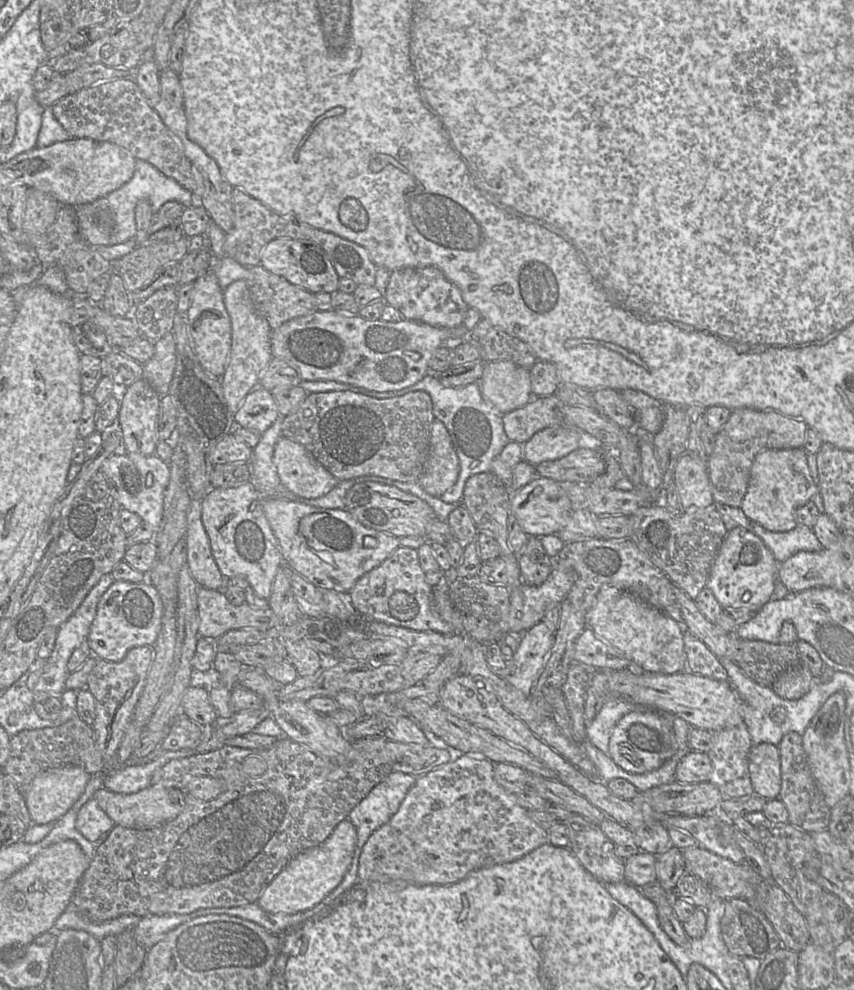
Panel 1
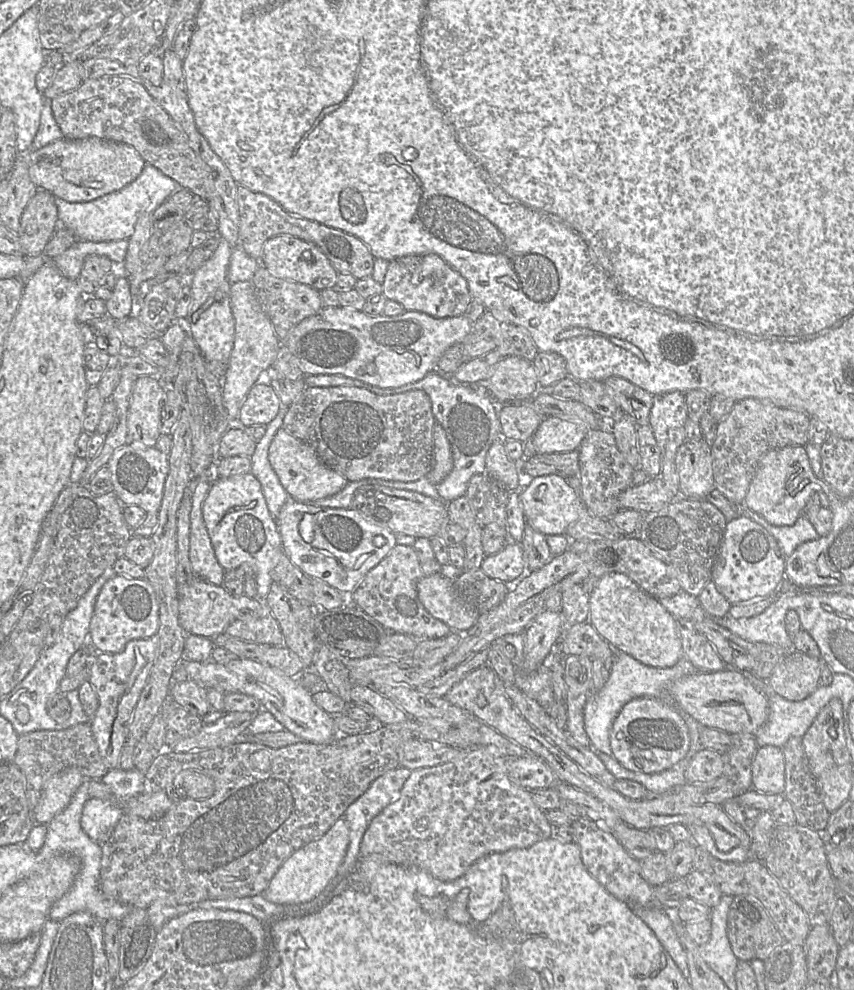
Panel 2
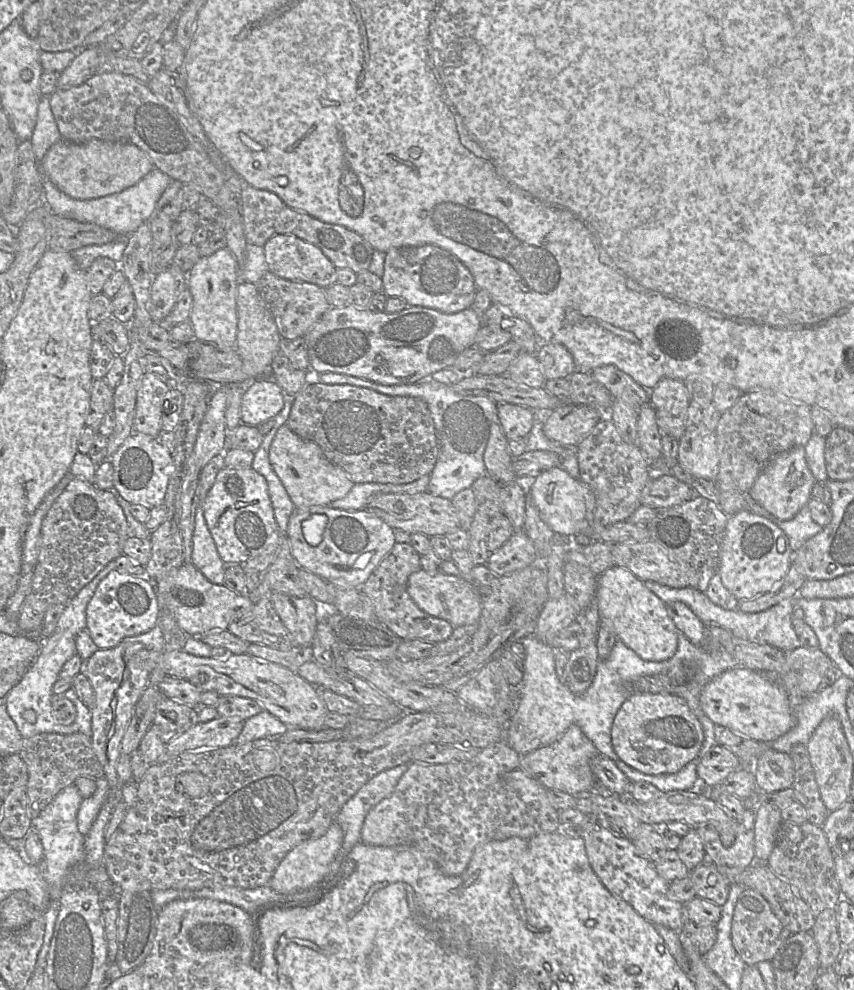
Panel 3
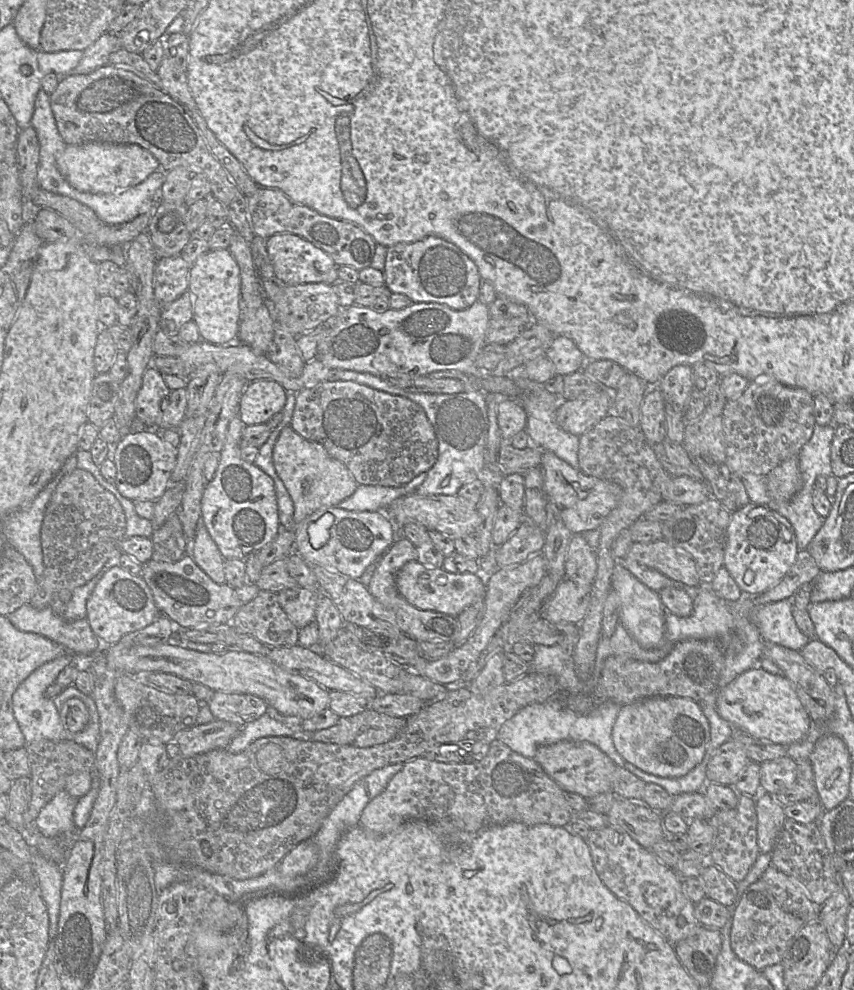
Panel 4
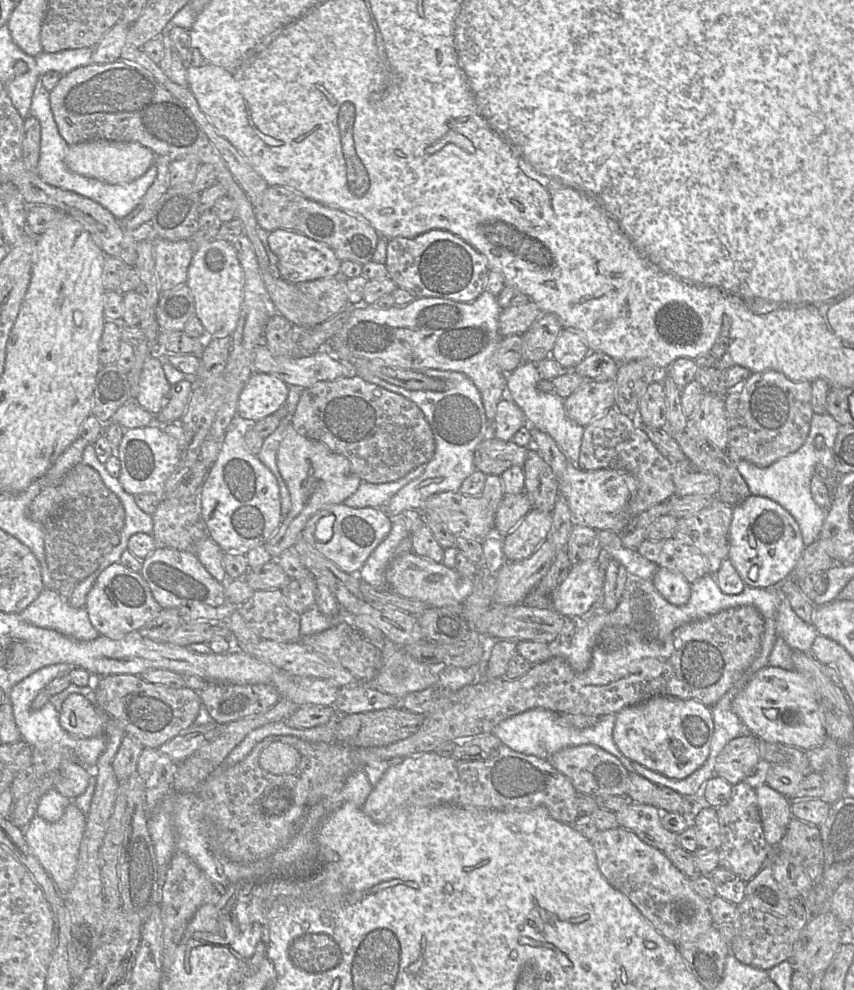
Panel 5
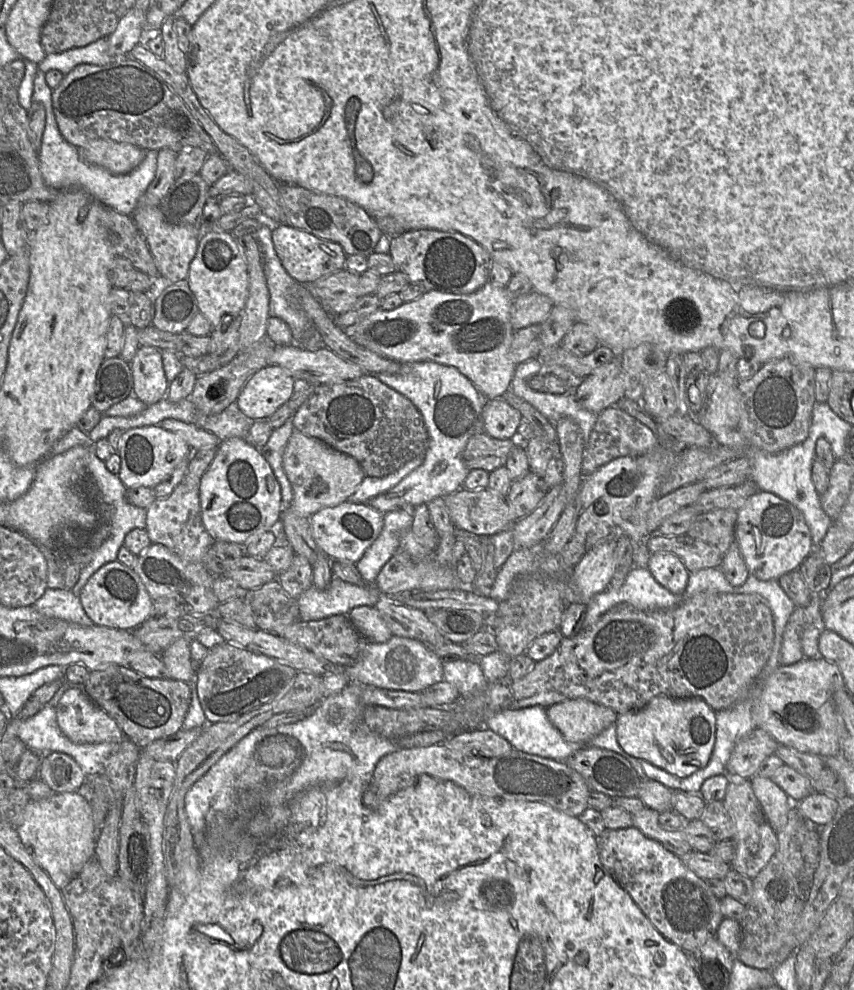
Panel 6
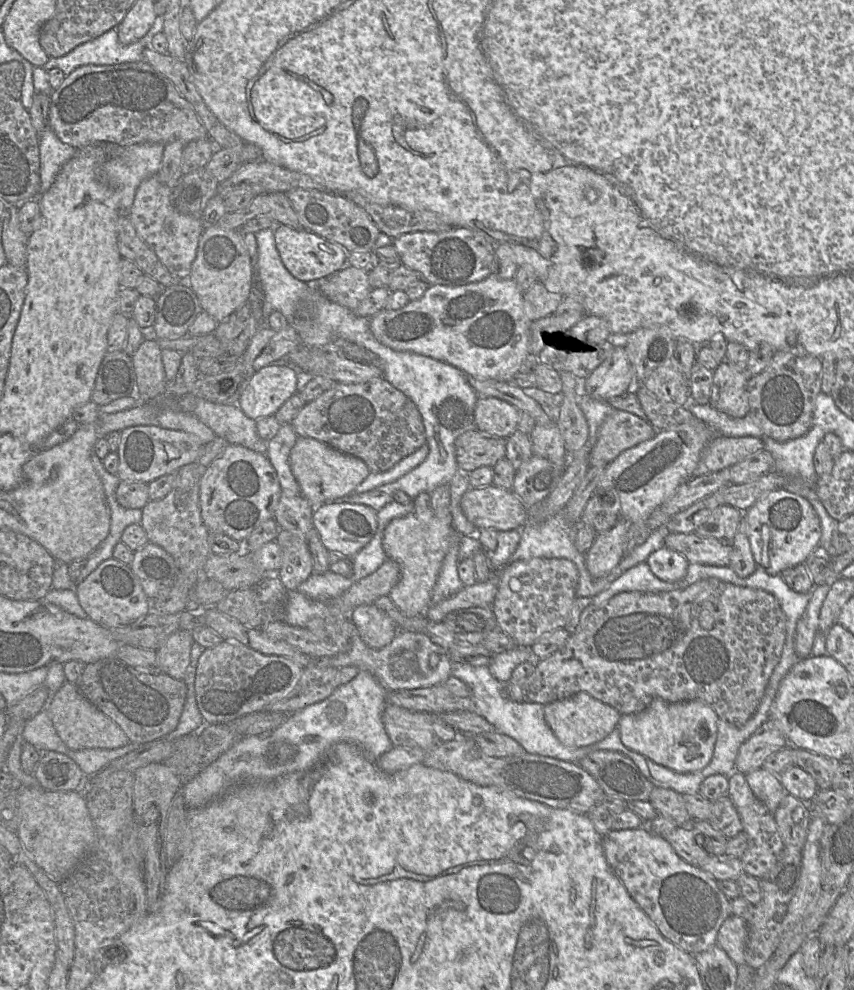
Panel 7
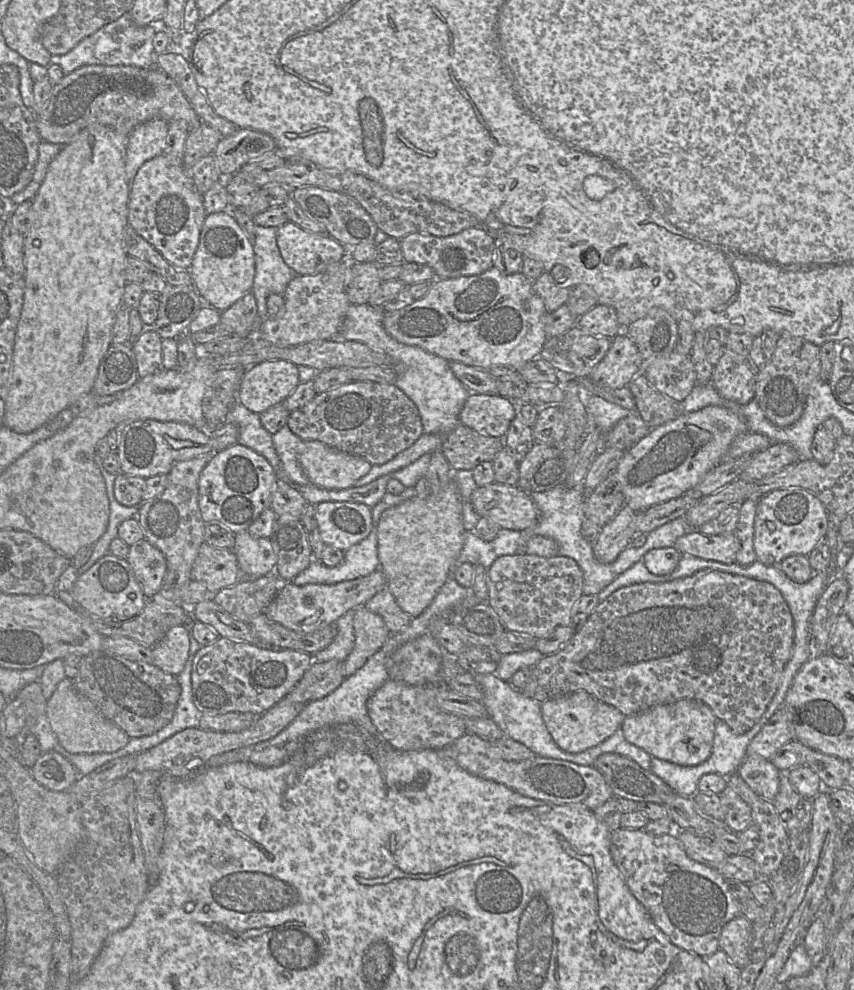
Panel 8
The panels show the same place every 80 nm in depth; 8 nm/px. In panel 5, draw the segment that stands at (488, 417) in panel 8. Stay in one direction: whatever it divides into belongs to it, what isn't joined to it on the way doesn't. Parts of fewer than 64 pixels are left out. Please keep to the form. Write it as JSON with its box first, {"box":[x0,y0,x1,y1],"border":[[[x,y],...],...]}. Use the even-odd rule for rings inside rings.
{"box":[492,397,525,441],"border":[[[509,397],[502,398],[496,408],[492,425],[493,436],[502,441],[510,441],[525,423],[521,408]]]}

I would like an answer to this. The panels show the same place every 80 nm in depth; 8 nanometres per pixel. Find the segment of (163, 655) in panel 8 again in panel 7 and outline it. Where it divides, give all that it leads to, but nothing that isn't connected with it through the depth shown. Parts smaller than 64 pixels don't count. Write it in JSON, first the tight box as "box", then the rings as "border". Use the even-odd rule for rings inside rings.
{"box":[156,631,193,680],"border":[[[188,631],[171,634],[156,651],[161,671],[174,679],[183,680],[190,663],[193,641],[192,634]]]}

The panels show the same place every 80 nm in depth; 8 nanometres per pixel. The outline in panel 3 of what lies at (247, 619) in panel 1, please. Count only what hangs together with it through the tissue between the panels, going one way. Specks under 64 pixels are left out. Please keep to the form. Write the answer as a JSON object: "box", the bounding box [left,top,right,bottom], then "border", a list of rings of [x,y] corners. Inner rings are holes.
{"box":[155,564,253,636],"border":[[[183,564],[175,575],[155,584],[160,610],[170,612],[181,630],[188,636],[199,636],[209,631],[226,630],[230,623],[251,610],[253,602],[245,595],[216,585],[207,580],[192,564]]]}

